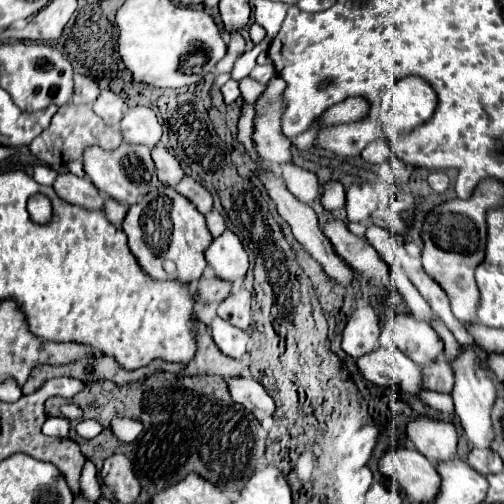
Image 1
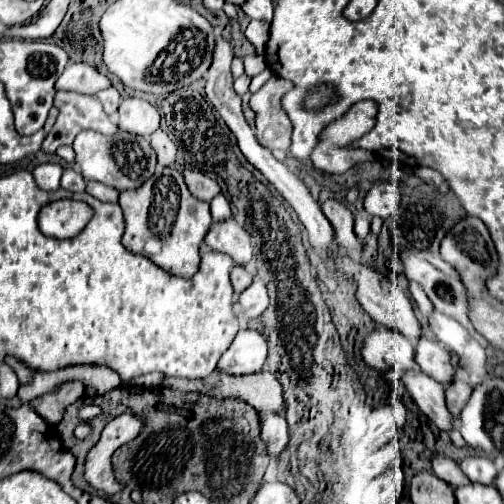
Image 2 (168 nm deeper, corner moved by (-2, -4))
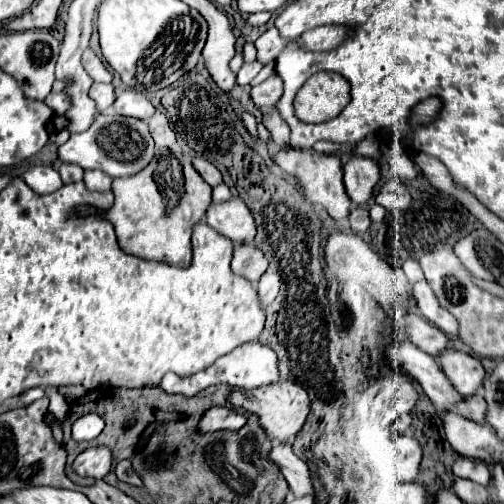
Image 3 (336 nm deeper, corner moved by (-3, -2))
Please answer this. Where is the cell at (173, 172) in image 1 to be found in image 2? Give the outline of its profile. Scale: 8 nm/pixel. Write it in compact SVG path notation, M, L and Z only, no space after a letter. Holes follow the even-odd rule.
M150 136L150 142L152 142L152 148L154 152L158 154L158 164L160 166L174 166L176 164L176 148L174 148L174 142L168 138L168 136Z

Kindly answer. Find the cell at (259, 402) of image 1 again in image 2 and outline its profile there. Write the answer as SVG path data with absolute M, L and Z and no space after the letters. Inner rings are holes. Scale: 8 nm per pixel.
M260 412L260 424L262 424L262 440L268 446L270 458L278 458L284 446L288 444L288 428L286 418L282 414L264 414Z

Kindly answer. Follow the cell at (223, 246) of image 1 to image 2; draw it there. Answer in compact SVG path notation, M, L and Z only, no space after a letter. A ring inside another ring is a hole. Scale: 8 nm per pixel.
M230 218L226 222L214 222L210 232L206 234L204 242L214 252L222 252L222 254L230 256L234 260L234 264L246 266L252 258L250 236L234 218Z

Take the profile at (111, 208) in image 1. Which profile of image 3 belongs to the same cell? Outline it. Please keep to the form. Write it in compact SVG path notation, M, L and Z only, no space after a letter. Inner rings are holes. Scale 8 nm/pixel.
M85 170L85 184L89 190L111 190L113 178L101 170Z

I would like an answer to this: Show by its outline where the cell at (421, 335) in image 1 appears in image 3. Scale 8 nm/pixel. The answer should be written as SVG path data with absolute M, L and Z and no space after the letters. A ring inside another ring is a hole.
M445 350L437 358L437 362L443 368L443 372L447 374L447 378L451 380L451 384L463 396L471 396L483 386L485 368L479 362L479 358L459 352L459 350Z

